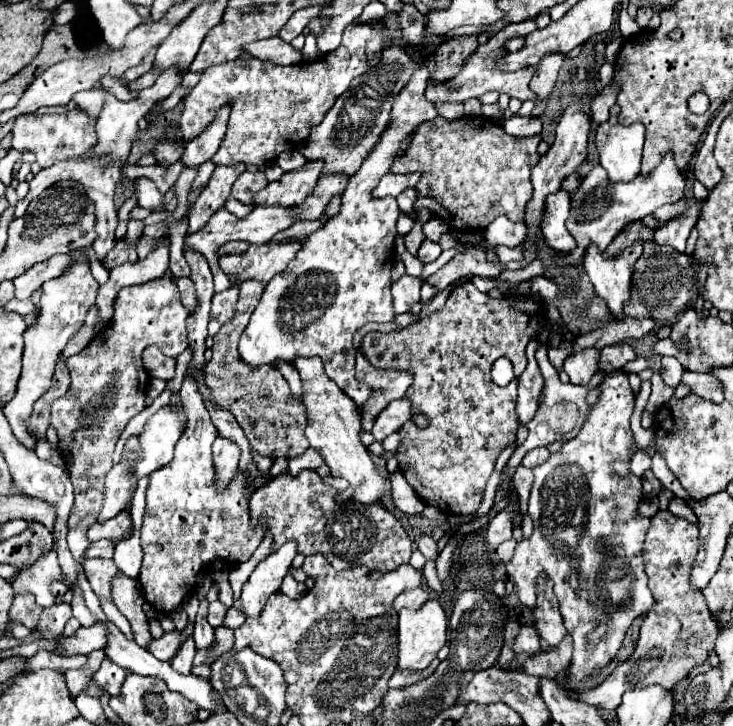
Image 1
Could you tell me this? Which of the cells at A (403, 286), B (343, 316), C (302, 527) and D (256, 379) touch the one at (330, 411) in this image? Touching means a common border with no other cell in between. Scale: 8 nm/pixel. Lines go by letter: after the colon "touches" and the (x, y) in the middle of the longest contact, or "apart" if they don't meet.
A: apart
B: touches (328, 377)
C: touches (365, 504)
D: touches (306, 424)

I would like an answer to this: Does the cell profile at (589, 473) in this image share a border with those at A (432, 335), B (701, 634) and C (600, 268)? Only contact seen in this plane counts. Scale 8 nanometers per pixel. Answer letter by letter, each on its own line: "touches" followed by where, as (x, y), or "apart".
A: apart
B: touches (644, 570)
C: apart

